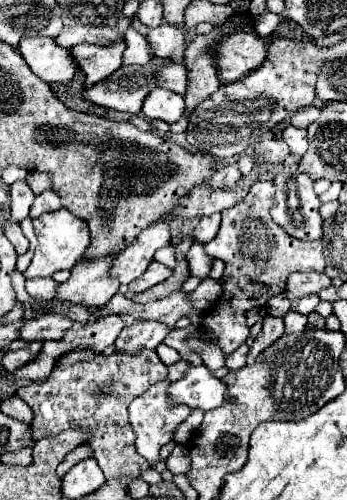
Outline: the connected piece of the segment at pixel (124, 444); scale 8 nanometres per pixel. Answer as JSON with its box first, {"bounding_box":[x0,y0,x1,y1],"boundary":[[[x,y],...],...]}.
{"bounding_box":[17,350,167,478],"boundary":[[[73,350],[73,352],[65,354],[63,360],[57,362],[57,366],[51,372],[51,376],[47,378],[47,382],[43,382],[39,386],[19,388],[17,396],[23,398],[33,410],[31,426],[33,426],[35,440],[61,434],[67,428],[77,428],[77,426],[89,428],[93,432],[93,440],[89,442],[89,446],[95,450],[95,458],[97,458],[103,474],[107,478],[115,478],[115,476],[123,476],[123,474],[137,478],[141,474],[141,470],[149,470],[149,462],[143,460],[143,456],[139,456],[135,450],[135,432],[129,424],[127,408],[133,398],[141,396],[145,390],[149,390],[149,386],[153,386],[165,378],[167,378],[167,366],[159,360],[155,350],[143,350],[139,356],[127,356],[121,352],[111,354],[111,356],[101,356],[101,354],[93,354],[89,350]]]}

